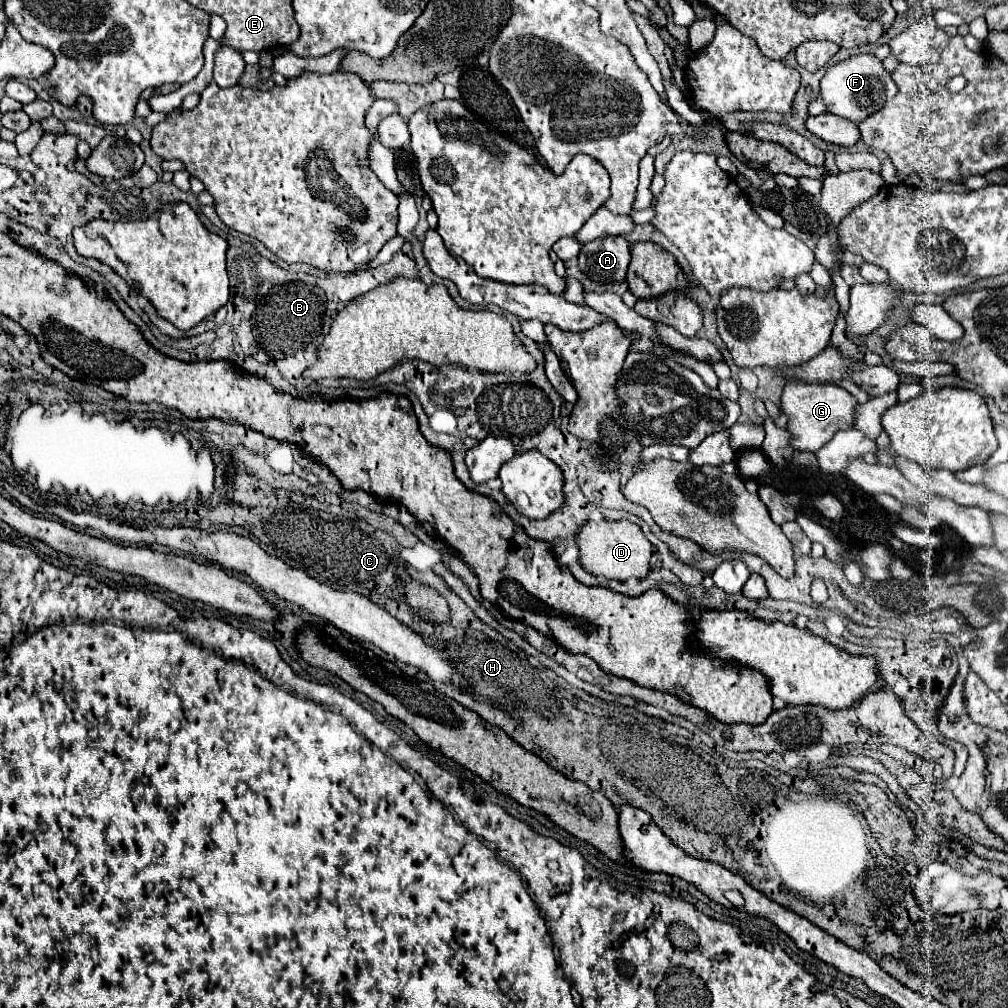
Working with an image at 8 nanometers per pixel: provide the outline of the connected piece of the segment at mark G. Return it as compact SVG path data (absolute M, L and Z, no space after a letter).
M788 382L782 392L780 412L788 416L786 430L790 434L790 446L800 452L820 450L820 446L824 446L836 432L852 428L856 406L856 400L840 386Z

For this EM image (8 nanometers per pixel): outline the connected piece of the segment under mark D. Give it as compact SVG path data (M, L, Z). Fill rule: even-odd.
M628 520L586 522L580 526L576 540L580 546L580 564L588 574L624 582L628 578L644 578L650 572L652 544L646 540L642 530Z

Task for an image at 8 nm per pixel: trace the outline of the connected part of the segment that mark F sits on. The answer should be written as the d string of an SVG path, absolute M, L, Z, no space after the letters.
M872 54L852 56L846 62L840 62L832 68L828 68L824 78L820 80L820 96L822 96L826 110L830 114L848 118L856 124L860 124L864 118L874 114L876 110L880 110L884 106L884 102L890 100L896 92L898 92L898 88L892 82L890 74L884 70L882 62L876 60L876 56L872 56Z

